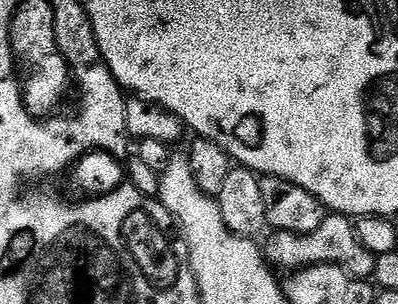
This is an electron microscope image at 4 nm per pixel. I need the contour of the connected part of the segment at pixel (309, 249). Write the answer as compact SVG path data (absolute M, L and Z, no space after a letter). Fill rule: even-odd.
M328 214L312 234L292 234L288 230L271 231L265 237L266 244L264 243L266 263L275 269L286 268L285 270L311 268L317 264L341 264L357 280L370 280L376 270L375 256L366 249L364 242L360 242L354 226L355 221L349 216Z

